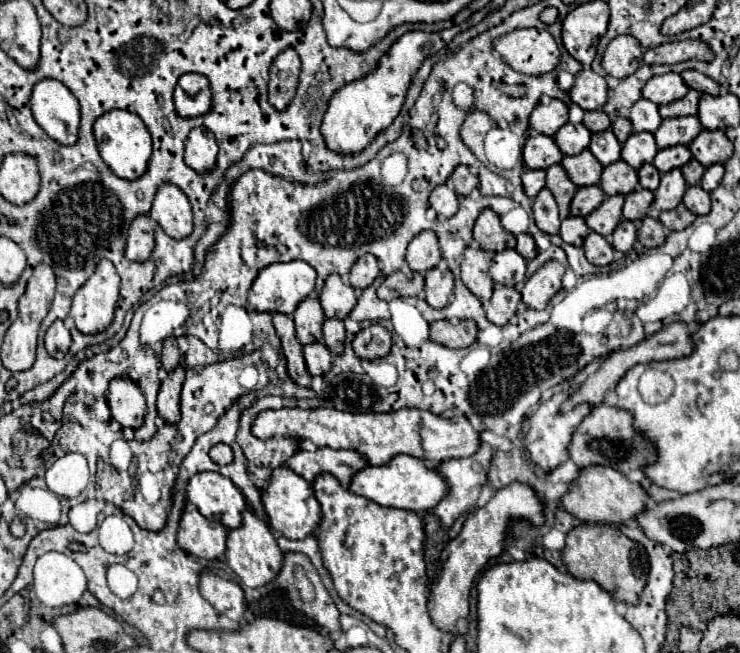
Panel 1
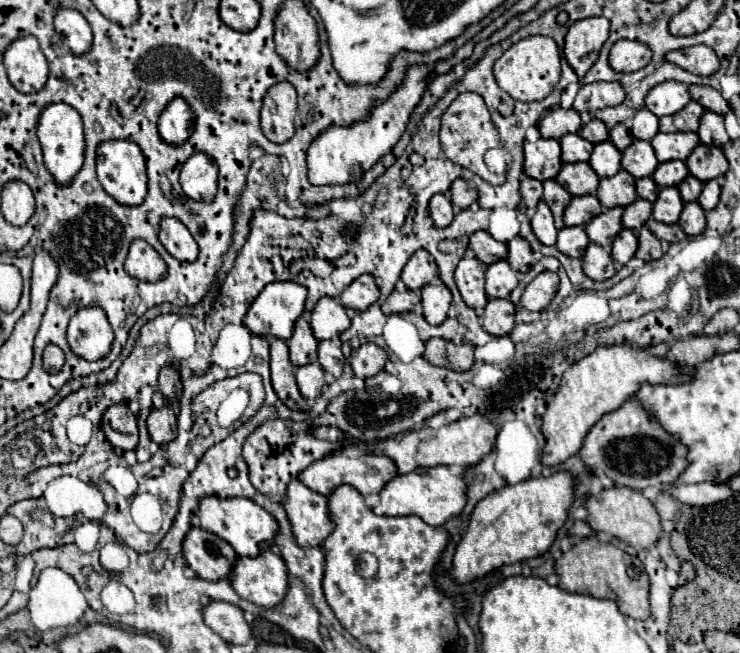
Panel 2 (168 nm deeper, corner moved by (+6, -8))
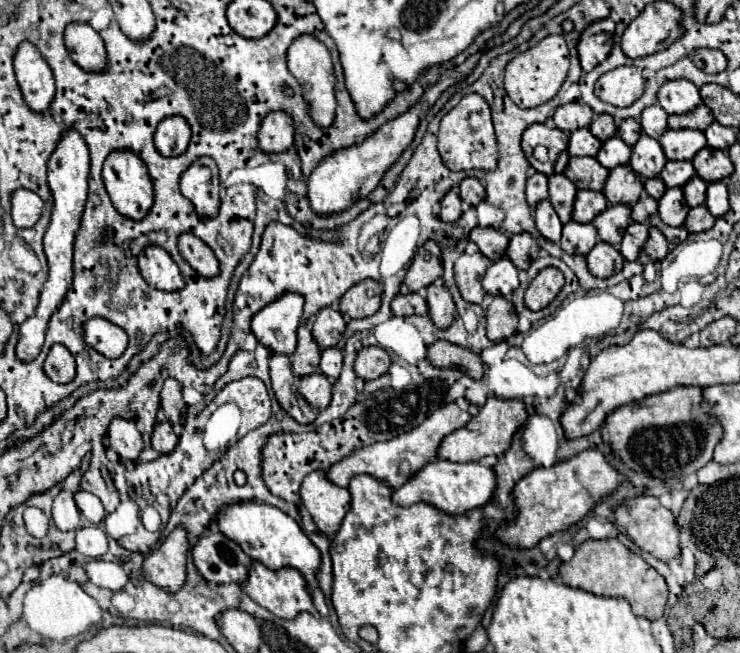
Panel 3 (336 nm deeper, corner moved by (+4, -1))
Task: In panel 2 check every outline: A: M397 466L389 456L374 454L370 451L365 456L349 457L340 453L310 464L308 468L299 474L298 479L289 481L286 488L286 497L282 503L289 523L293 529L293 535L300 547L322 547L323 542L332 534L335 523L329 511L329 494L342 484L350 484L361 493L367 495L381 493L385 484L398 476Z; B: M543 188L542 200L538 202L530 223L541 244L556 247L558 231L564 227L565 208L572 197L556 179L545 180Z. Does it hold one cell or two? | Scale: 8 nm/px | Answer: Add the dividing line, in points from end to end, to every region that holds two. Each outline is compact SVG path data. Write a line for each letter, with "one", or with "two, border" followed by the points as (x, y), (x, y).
A: two, border (297, 479), (300, 479), (309, 488), (327, 497)
B: two, border (542, 200), (550, 209), (553, 225), (557, 231)

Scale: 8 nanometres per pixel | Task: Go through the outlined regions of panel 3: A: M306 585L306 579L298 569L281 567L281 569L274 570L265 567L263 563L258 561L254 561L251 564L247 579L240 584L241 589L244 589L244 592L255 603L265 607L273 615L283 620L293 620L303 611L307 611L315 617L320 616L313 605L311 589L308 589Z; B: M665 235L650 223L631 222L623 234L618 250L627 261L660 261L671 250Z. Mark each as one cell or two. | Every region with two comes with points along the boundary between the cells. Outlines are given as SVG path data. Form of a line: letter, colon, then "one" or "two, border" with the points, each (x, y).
A: one
B: two, border (648, 223), (646, 239), (637, 257), (638, 260)

